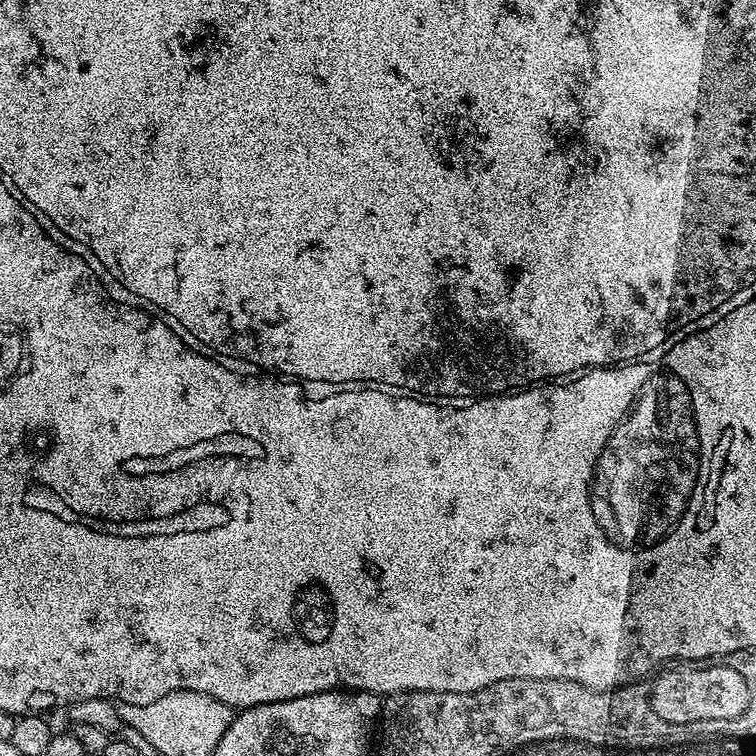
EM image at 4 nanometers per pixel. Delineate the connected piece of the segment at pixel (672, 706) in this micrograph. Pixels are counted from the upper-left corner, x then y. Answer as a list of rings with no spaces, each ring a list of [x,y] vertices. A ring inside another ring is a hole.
[[[728,666],[711,667],[705,671],[661,671],[656,681],[651,681],[651,701],[655,713],[670,723],[703,722],[706,719],[738,718],[747,709],[752,695],[746,690],[742,674]]]

